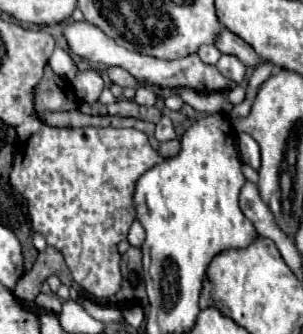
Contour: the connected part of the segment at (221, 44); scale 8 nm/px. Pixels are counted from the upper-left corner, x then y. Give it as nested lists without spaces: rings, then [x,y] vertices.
[[[223,29],[223,31],[215,37],[215,47],[217,47],[221,53],[229,53],[229,55],[239,57],[245,65],[251,65],[251,67],[257,67],[257,65],[259,65],[257,53],[253,53],[253,49],[251,49],[245,41],[241,41],[241,37],[237,37],[235,33],[231,33],[229,29]]]

